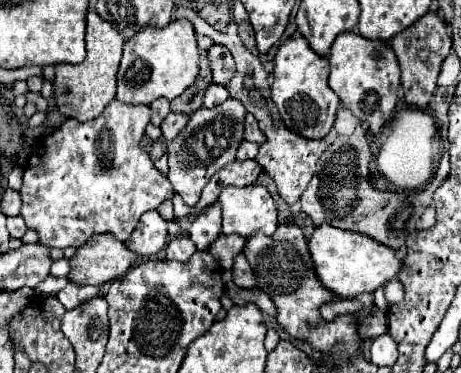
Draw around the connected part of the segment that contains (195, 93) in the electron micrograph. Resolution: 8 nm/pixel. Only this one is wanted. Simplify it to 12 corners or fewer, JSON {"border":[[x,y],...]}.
{"border":[[207,52],[201,56],[199,80],[171,100],[173,112],[193,114],[203,106],[211,84]]}

